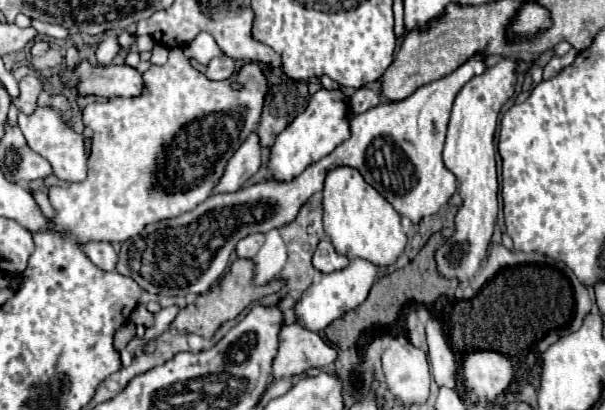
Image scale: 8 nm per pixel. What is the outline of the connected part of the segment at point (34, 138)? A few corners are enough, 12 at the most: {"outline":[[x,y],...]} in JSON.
{"outline":[[53,107],[19,113],[29,147],[69,183],[87,177],[85,139]]}

